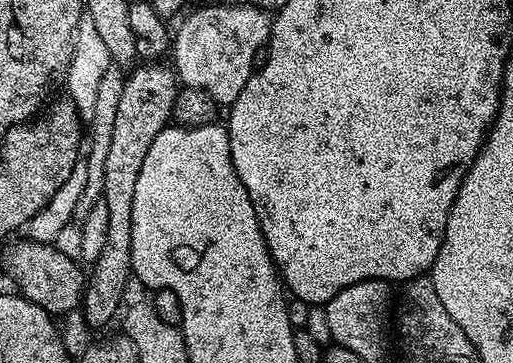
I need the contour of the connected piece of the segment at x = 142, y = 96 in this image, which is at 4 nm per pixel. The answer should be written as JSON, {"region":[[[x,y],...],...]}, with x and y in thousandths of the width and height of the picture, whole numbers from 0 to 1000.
{"region":[[[281,168],[271,179],[259,182],[248,198],[242,220],[242,242],[238,245],[238,267],[230,275],[230,311],[222,311],[222,358],[214,366],[214,413],[207,419],[207,455],[199,466],[199,554],[207,565],[207,587],[214,595],[207,606],[207,664],[199,675],[199,697],[191,697],[191,708],[175,730],[175,777],[166,788],[164,821],[160,826],[160,860],[164,857],[164,879],[179,901],[203,901],[218,876],[236,854],[234,832],[242,824],[242,810],[250,802],[250,777],[259,777],[257,755],[257,711],[253,708],[253,631],[261,609],[261,518],[269,512],[269,477],[277,477],[277,444],[285,444],[285,421],[292,421],[292,399],[300,399],[300,377],[308,377],[308,366],[329,347],[335,328],[335,303],[339,300],[339,278],[347,248],[347,209],[333,182],[318,185],[322,176],[312,168]]]}

